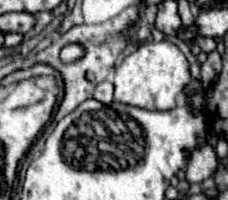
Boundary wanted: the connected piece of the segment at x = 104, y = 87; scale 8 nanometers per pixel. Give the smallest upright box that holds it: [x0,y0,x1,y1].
[93,80,113,104]

